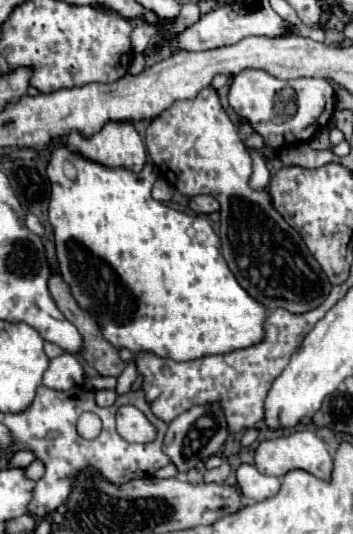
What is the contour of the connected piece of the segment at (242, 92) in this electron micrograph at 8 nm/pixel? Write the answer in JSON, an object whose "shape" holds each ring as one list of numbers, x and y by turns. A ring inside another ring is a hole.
{"shape":[[243,69,233,77,229,105,273,147,305,143,315,131,327,127,335,113,335,91,327,79,283,81,261,69]]}

